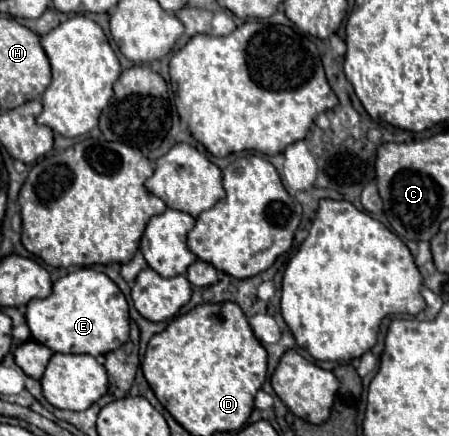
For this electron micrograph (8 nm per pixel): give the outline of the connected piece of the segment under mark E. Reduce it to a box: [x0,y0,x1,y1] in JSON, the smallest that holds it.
[25,267,129,355]

